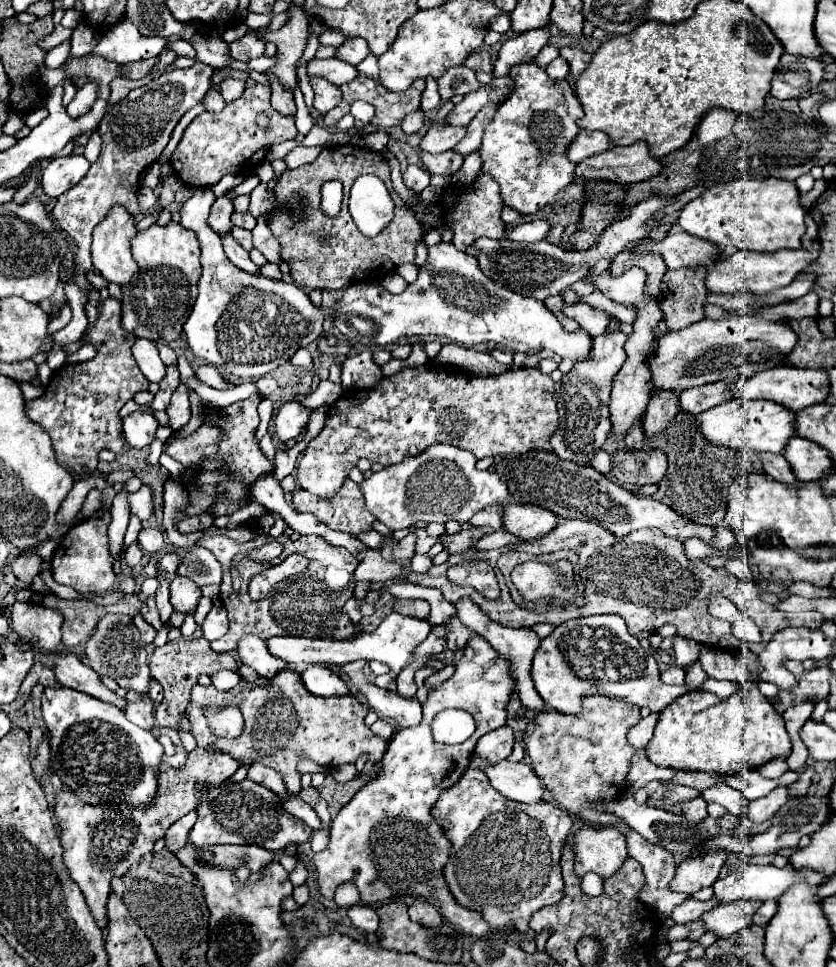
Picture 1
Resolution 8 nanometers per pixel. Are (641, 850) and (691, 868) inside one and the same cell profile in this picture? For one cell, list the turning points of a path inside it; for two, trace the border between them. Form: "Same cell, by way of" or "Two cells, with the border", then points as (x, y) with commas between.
Two cells, with the border (678, 860), (676, 874), (673, 876), (672, 881), (670, 881), (669, 888), (671, 890), (674, 890), (675, 892), (687, 893), (688, 897)

